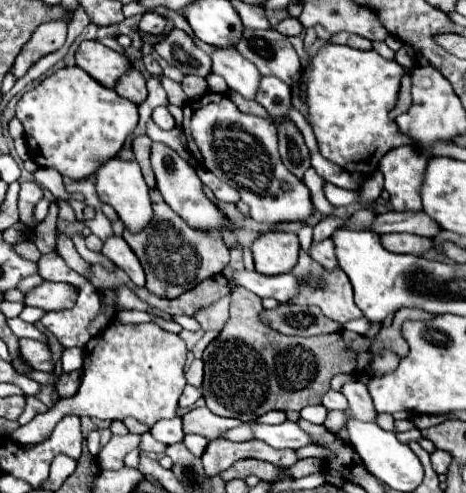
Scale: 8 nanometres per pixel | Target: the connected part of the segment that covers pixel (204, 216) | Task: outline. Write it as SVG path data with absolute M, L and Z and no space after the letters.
M153 143L151 145L151 167L157 179L157 189L161 191L163 199L167 201L167 205L181 215L183 219L187 219L187 223L195 229L225 229L225 215L203 195L203 183L199 181L195 169L181 159L171 147L163 145L163 143Z

